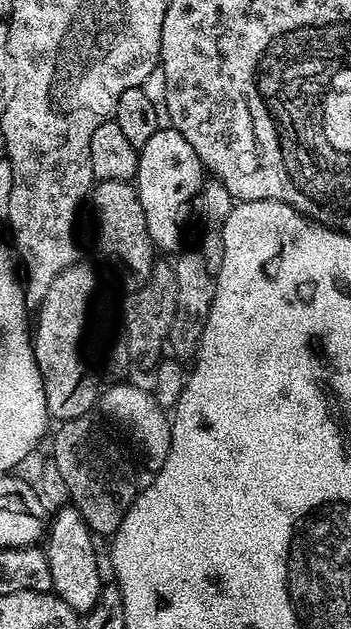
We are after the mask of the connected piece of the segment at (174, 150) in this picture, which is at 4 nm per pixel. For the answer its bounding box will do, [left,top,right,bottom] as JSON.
[136,126,204,252]

